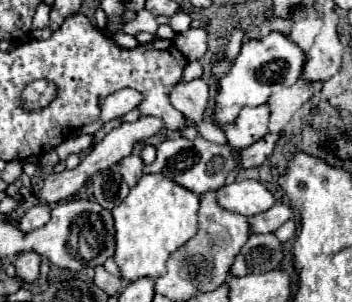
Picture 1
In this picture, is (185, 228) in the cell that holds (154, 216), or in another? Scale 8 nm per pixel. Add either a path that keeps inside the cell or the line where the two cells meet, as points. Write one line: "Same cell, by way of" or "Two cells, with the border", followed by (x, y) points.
Same cell, by way of (183, 230)

